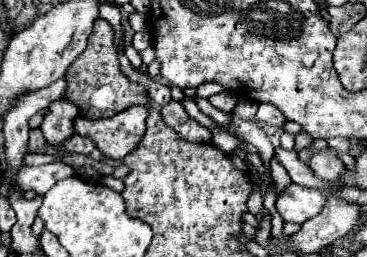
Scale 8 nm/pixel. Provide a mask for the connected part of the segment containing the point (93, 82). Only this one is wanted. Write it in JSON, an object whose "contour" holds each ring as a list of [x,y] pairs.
{"contour":[[[97,19],[93,33],[89,37],[89,45],[87,49],[77,57],[77,65],[71,65],[71,69],[67,71],[67,93],[65,97],[75,101],[81,115],[87,119],[105,119],[105,117],[113,117],[121,111],[125,111],[131,105],[141,105],[141,107],[149,107],[149,93],[145,85],[135,85],[131,83],[121,67],[119,67],[119,57],[115,51],[115,43],[113,43],[113,27],[109,21],[105,19]]]}

